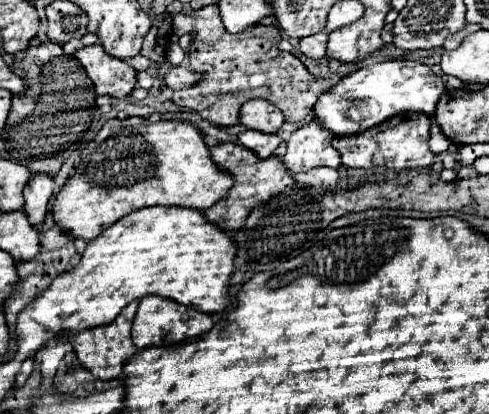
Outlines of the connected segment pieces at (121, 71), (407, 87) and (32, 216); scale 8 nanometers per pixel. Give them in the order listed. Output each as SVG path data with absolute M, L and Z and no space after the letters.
M101 44L85 46L73 54L93 80L97 94L127 98L137 86L137 72L123 60L109 56Z
M385 60L341 78L339 84L319 96L313 112L327 130L335 136L345 136L373 128L403 112L423 112L433 116L443 92L445 82L427 64L415 60Z
M33 174L23 190L25 196L25 214L33 226L45 222L47 204L53 194L53 178L47 174Z

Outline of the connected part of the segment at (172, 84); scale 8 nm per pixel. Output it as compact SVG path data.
M169 68L169 72L163 76L165 84L173 90L181 90L187 88L191 84L195 84L199 80L199 74L191 72L189 68Z

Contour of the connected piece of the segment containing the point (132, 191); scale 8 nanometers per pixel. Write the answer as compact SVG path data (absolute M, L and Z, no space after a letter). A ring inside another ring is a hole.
M113 118L81 152L81 168L67 180L53 204L55 222L87 242L119 218L145 206L187 206L205 210L231 190L231 174L211 162L203 134L193 122Z

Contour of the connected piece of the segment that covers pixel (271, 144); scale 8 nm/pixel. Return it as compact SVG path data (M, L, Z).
M243 130L239 134L239 144L253 150L259 158L267 158L281 144L281 138L277 134L265 134L265 132L257 132L257 130Z

